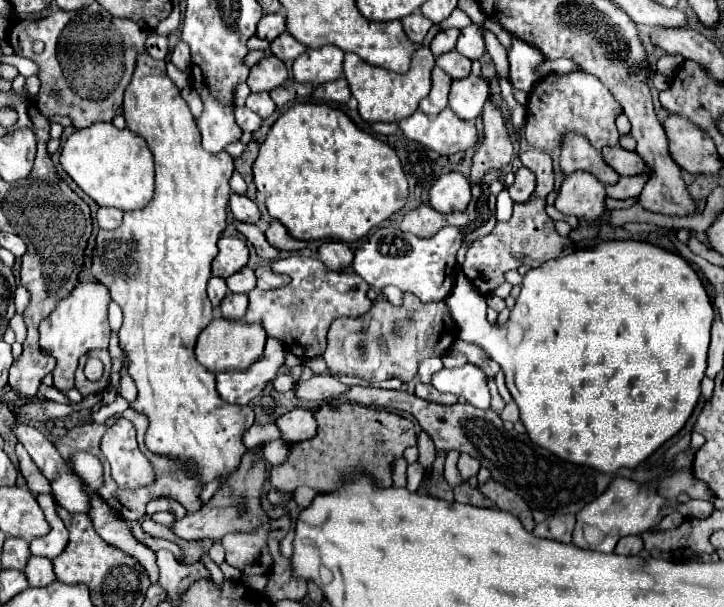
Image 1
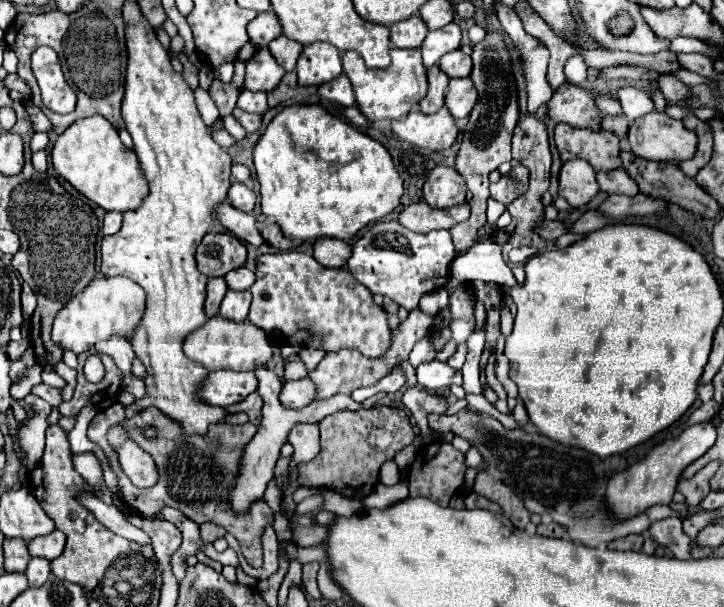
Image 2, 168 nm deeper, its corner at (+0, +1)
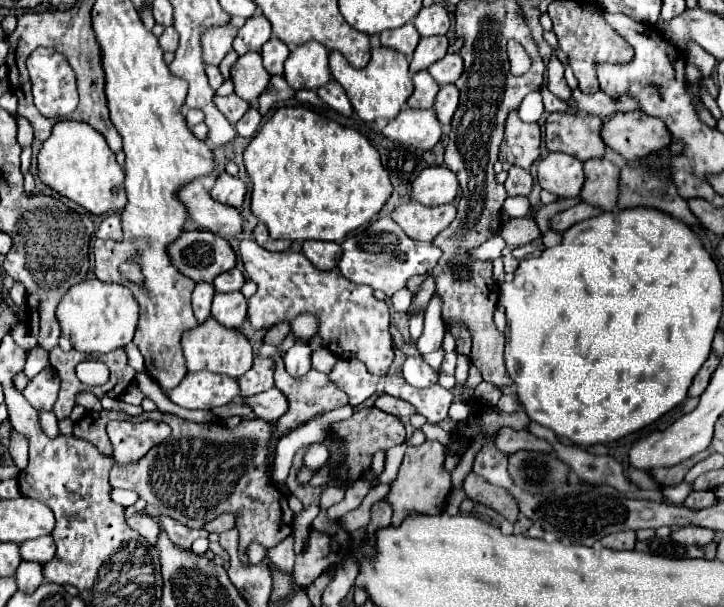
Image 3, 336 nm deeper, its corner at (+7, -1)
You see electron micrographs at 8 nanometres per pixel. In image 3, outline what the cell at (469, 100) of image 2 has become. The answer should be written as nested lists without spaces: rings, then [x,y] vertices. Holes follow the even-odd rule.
[[[445,84],[441,86],[437,98],[435,98],[435,114],[439,118],[441,124],[449,124],[455,110],[457,110],[457,104],[459,104],[459,90],[455,84]]]

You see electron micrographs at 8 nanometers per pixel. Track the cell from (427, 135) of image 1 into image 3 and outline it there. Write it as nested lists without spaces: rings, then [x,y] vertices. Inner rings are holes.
[[[403,108],[397,118],[387,122],[383,134],[395,142],[431,150],[441,138],[441,124],[437,122],[433,110]]]

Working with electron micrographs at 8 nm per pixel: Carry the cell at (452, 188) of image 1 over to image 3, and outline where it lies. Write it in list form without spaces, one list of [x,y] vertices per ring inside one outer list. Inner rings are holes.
[[[429,166],[413,180],[411,198],[425,206],[449,204],[457,196],[457,188],[457,178],[447,166]]]

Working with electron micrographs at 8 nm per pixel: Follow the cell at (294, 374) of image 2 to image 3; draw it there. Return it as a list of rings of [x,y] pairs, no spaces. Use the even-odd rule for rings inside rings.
[[[297,340],[289,350],[287,354],[283,356],[283,362],[285,362],[285,368],[291,376],[303,376],[311,370],[311,346],[303,340]]]

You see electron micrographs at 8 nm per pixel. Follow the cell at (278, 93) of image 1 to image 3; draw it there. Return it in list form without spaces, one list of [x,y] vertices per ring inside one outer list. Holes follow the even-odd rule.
[[[273,76],[267,90],[259,96],[259,110],[261,114],[267,114],[269,108],[275,104],[275,102],[281,102],[281,100],[287,100],[287,98],[293,98],[293,88],[285,82],[283,76]]]

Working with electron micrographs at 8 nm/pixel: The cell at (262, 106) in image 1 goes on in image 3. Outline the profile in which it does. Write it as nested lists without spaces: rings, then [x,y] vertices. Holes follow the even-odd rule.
[[[231,94],[231,96],[225,96],[225,98],[215,96],[215,104],[231,124],[235,124],[245,114],[245,110],[251,106],[249,102],[243,102],[237,94]]]

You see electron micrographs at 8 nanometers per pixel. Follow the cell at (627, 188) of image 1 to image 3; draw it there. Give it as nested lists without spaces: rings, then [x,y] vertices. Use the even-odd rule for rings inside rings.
[[[605,158],[587,160],[585,164],[585,184],[579,198],[591,206],[609,212],[617,206],[617,178],[619,168]]]

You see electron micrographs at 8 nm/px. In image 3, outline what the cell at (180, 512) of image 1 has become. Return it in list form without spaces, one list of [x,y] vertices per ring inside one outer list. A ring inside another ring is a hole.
[[[159,518],[159,524],[161,524],[163,530],[169,534],[171,542],[173,542],[175,546],[181,548],[191,548],[193,542],[195,542],[197,538],[201,538],[201,536],[209,536],[207,530],[203,530],[203,528],[201,528],[201,530],[187,528],[187,526],[175,522],[173,518]]]

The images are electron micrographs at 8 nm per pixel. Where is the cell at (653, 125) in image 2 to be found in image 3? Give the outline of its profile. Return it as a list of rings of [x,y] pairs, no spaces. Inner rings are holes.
[[[641,110],[619,112],[603,122],[601,138],[605,146],[621,154],[625,160],[639,160],[671,142],[669,130],[661,118]]]

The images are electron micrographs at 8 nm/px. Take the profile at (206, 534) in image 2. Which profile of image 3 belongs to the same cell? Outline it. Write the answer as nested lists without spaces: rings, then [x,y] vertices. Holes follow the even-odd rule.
[[[221,514],[221,516],[217,516],[215,520],[211,520],[207,526],[205,526],[205,530],[207,532],[225,532],[225,530],[229,530],[229,528],[233,528],[235,526],[235,516],[233,514]]]

